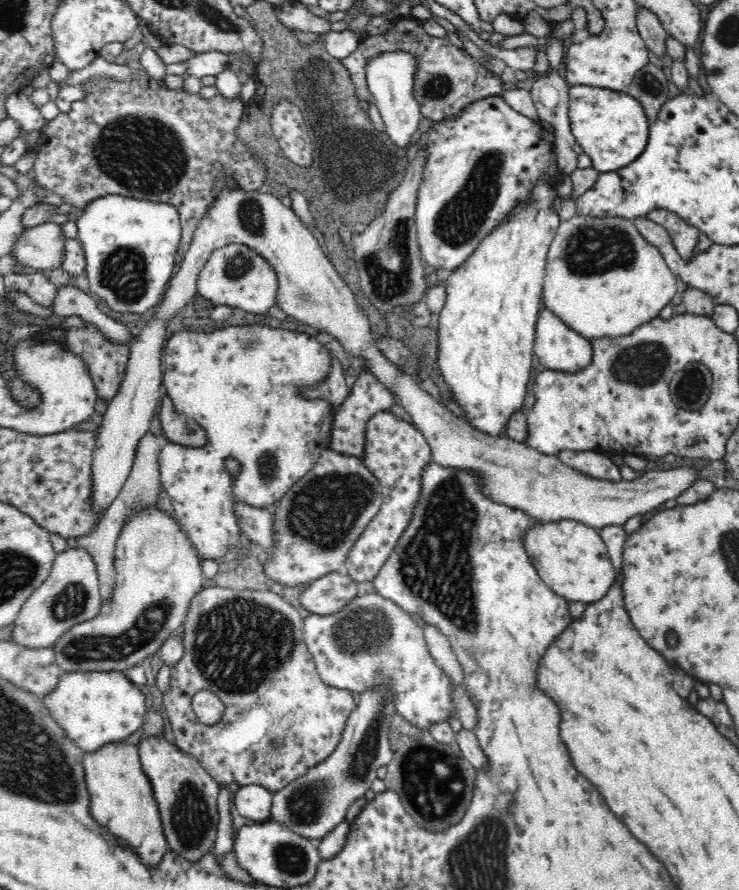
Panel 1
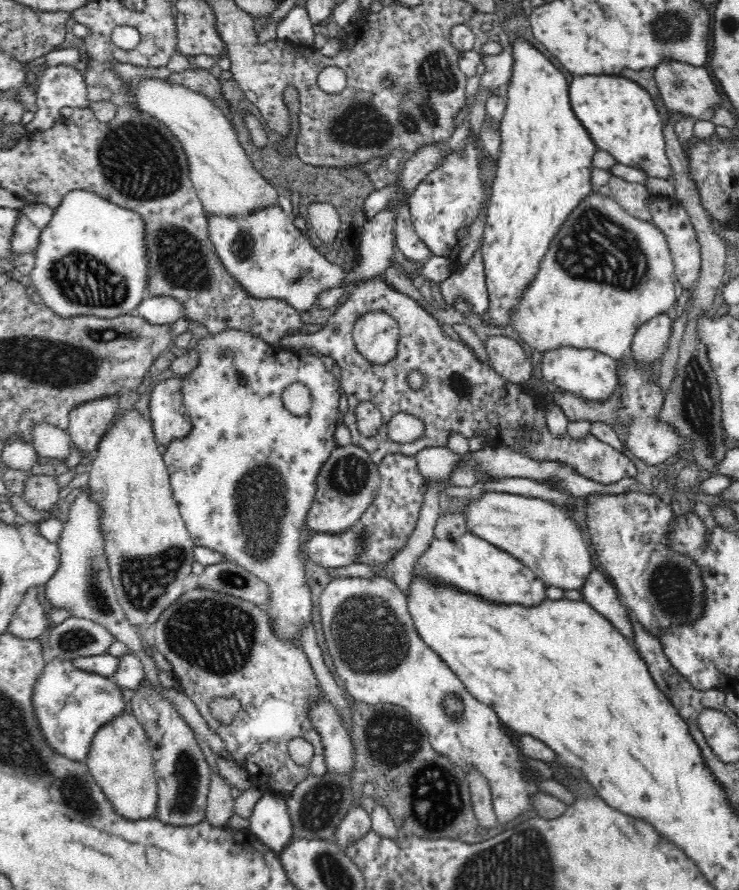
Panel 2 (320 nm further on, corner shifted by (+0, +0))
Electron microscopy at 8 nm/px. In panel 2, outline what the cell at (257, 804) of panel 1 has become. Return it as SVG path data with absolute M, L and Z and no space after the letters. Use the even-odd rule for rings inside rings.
M275 792L263 793L253 811L248 830L279 856L294 839L286 796Z

